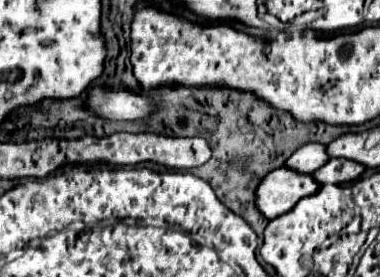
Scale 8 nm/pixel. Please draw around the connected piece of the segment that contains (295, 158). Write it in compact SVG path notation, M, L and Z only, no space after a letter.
M306 143L302 147L298 147L288 159L286 159L286 167L296 171L296 173L314 173L316 169L320 169L330 157L326 155L326 147L320 143Z

